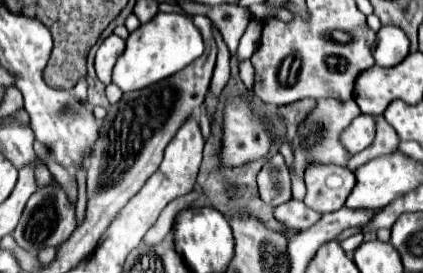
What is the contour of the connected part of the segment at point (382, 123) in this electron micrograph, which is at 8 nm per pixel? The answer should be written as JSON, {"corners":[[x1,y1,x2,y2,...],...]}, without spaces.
{"corners":[[377,115,375,123,377,123,375,141,373,141,365,151,361,151,361,153,357,153,357,155,351,157,349,167,351,167,353,171,355,171,357,167,361,167,363,163,367,163,369,159,373,159,373,157,377,157,377,155,385,155,385,153,389,153,389,151,393,151,393,149,399,147,399,137,397,137,397,133,393,131,393,127,389,127,389,123,385,121,385,117,383,117,383,115]]}

